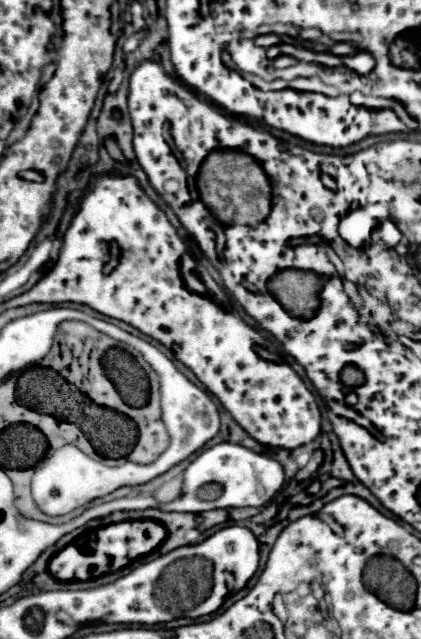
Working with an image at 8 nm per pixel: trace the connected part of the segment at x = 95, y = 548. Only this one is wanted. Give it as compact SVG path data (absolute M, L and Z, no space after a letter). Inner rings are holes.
M135 520L135 522L119 522L111 524L105 528L95 530L89 536L77 538L69 546L65 546L51 562L49 562L49 572L53 578L61 582L69 580L95 580L107 572L121 570L129 566L133 560L153 552L163 538L167 536L163 524L157 524L153 520Z

